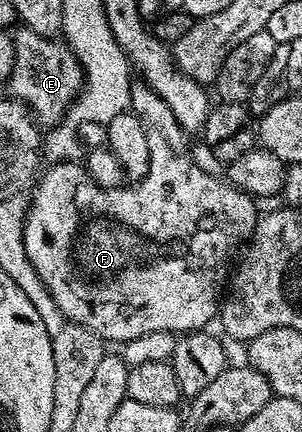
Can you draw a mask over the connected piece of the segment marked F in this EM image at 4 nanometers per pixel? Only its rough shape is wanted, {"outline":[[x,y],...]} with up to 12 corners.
{"outline":[[153,88],[129,90],[149,174],[40,174],[26,257],[106,343],[184,335],[257,225],[193,162]]}

